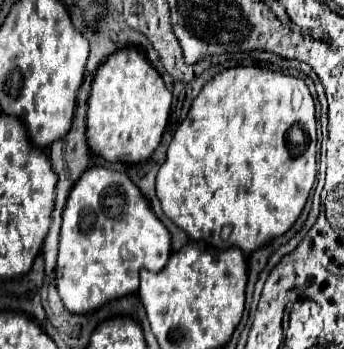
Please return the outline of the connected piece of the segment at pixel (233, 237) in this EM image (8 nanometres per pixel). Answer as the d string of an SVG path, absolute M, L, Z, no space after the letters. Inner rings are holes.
M233 67L233 69L225 69L219 75L215 75L203 89L201 93L195 97L185 121L177 127L169 151L167 151L167 159L161 165L159 173L157 173L157 197L161 201L161 207L165 211L165 215L177 225L181 227L191 239L195 241L203 241L205 245L215 245L215 249L229 249L231 245L243 249L243 253L253 253L255 249L259 249L261 245L269 243L271 239L287 233L293 223L299 219L311 187L315 183L315 175L317 175L317 135L315 135L315 107L313 107L313 97L305 85L303 79L297 77L289 77L283 73L275 73L269 69L261 69L261 67Z

